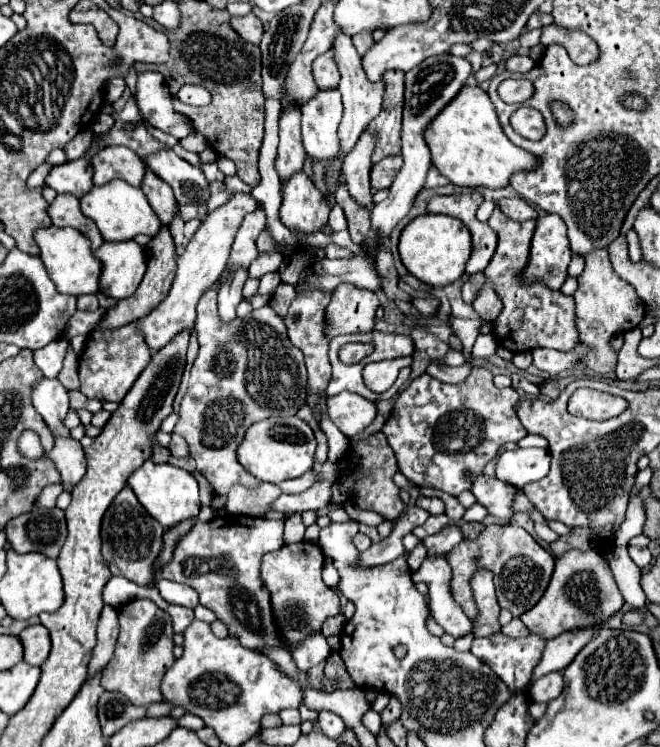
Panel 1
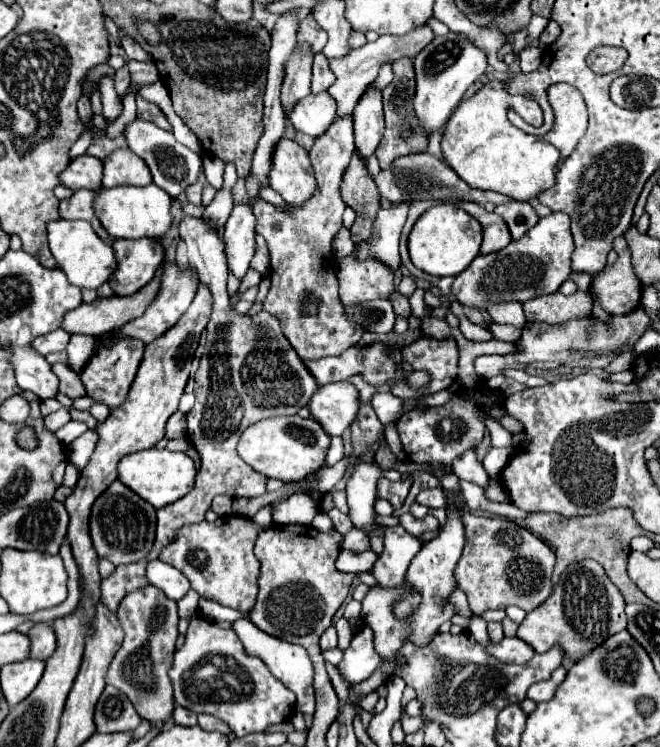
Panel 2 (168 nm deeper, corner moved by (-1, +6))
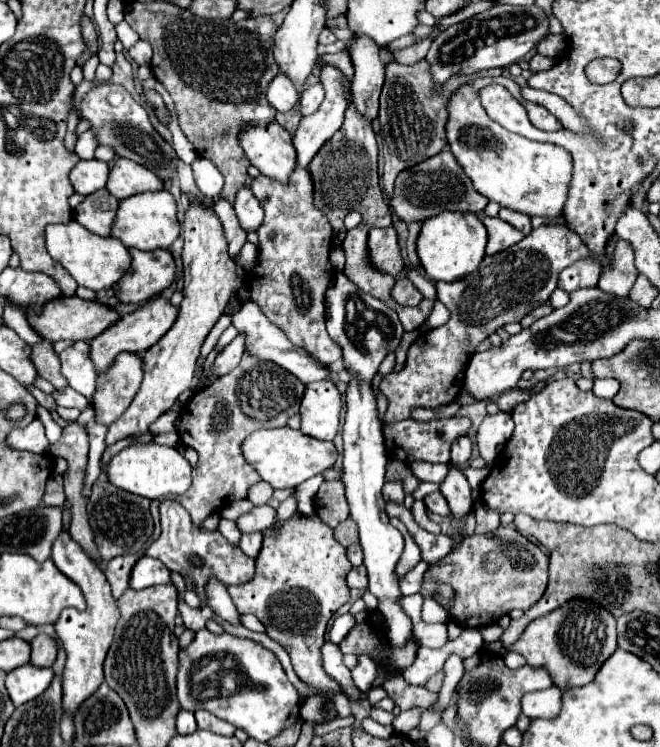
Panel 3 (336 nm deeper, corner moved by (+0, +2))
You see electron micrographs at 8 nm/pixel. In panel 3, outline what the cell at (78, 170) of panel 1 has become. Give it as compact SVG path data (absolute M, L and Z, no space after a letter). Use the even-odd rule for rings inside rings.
M78 161L78 165L70 171L70 181L76 193L87 196L106 185L108 165L104 161Z

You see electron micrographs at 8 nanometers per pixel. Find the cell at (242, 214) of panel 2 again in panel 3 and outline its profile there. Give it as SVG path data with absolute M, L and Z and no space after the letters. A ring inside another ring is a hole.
M242 185L242 189L238 189L234 209L236 209L240 225L246 231L252 231L252 229L256 231L260 227L262 217L264 217L264 209L260 207L260 201L254 197L254 193L248 185Z

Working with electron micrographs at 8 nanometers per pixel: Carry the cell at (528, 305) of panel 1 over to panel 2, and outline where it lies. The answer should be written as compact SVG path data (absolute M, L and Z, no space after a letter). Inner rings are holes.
M511 201L507 205L497 205L495 213L499 217L503 217L503 221L507 223L513 241L521 239L539 221L535 209L529 203L521 203L521 201Z

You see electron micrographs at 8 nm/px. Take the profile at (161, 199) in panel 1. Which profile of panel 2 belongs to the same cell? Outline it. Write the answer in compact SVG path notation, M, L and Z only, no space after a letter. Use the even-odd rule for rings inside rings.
M183 215L179 223L179 235L187 243L191 269L199 273L201 283L207 285L213 295L213 313L207 323L207 343L195 373L195 405L185 415L187 439L199 451L201 471L197 473L195 489L183 501L175 501L156 512L156 539L151 553L141 561L117 566L111 577L101 581L101 603L111 613L117 613L117 607L127 593L149 585L145 577L147 561L159 559L159 553L171 541L175 541L175 533L183 525L203 521L205 511L211 507L215 495L223 493L231 499L253 499L267 493L267 477L259 475L237 455L237 441L249 425L261 419L295 415L301 407L309 405L313 393L317 391L315 377L307 373L307 365L303 365L303 359L295 353L295 349L291 349L287 337L283 337L283 329L275 315L265 311L255 315L241 315L231 307L231 299L227 295L229 273L223 241L217 235L217 229L211 227L205 219Z

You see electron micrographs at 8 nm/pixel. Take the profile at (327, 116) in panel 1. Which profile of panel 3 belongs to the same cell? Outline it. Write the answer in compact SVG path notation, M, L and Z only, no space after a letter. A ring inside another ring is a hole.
M278 73L278 77L274 77L274 81L270 81L270 85L266 89L266 97L268 97L270 105L282 113L288 113L298 107L296 105L298 91L294 89L294 83L284 73Z

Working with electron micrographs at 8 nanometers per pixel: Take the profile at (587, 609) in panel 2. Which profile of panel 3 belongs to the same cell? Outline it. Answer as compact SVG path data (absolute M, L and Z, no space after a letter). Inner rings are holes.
M570 601L560 609L534 619L518 643L510 647L526 657L530 667L544 667L554 687L562 693L594 681L602 663L616 651L616 619L602 607L586 601Z

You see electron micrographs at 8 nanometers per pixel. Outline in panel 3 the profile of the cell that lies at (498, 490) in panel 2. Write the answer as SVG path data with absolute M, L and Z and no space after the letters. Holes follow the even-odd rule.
M476 501L476 531L478 535L486 535L492 533L494 529L500 527L500 513L486 507L482 501Z

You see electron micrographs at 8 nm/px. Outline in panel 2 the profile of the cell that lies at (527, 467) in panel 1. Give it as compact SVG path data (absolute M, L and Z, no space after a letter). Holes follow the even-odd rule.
M503 447L503 449L491 449L487 457L483 459L483 467L487 473L495 479L499 479L499 471L503 471L503 465L511 461L511 453L515 453L515 447Z

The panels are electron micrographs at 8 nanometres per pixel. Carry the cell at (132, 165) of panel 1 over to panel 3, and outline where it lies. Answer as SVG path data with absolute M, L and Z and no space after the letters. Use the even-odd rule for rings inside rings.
M118 159L116 165L110 169L110 177L108 177L106 189L116 199L126 199L126 197L136 195L136 193L162 191L164 185L146 167L130 161L130 159Z

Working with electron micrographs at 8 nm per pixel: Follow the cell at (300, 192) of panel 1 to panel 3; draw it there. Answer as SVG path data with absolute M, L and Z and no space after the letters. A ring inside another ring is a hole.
M272 121L266 127L244 127L238 133L238 141L254 167L260 173L286 183L296 169L296 151L290 133Z

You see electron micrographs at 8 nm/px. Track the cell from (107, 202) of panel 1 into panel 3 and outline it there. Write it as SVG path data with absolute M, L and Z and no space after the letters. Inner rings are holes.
M168 191L132 195L120 201L116 223L112 227L112 237L120 239L126 247L134 247L140 251L168 249L178 235L180 235L180 223L176 217L176 201Z

